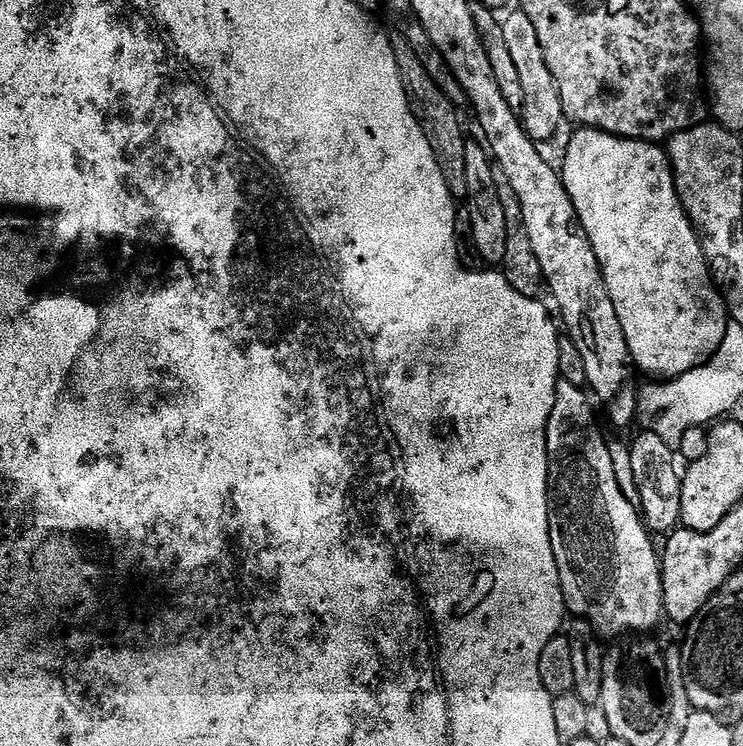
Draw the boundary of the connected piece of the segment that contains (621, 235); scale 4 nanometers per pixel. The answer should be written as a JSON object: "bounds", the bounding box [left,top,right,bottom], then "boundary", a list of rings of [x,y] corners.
{"bounds":[562,127,726,378],"boundary":[[[577,127],[575,131],[576,133],[568,140],[568,149],[564,152],[564,168],[562,167],[564,185],[574,202],[578,218],[590,238],[590,246],[594,246],[594,254],[600,263],[606,290],[610,290],[610,302],[614,302],[614,314],[618,314],[618,322],[622,322],[622,334],[626,334],[626,346],[630,346],[632,363],[641,373],[649,372],[652,375],[649,377],[652,378],[675,378],[686,374],[711,360],[720,343],[724,341],[726,309],[710,279],[708,263],[704,261],[700,249],[700,240],[696,236],[696,231],[692,229],[692,223],[684,213],[680,195],[676,192],[672,161],[669,160],[668,153],[663,147],[647,140],[624,140],[621,136],[610,135],[609,132],[599,132],[597,128]]]}

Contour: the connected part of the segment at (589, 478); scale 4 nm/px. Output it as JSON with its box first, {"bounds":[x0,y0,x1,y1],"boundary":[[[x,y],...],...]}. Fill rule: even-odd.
{"bounds":[544,380,664,637],"boundary":[[[561,380],[556,385],[556,401],[554,410],[550,410],[550,422],[544,433],[546,434],[546,450],[548,451],[548,533],[554,550],[554,558],[560,575],[560,585],[564,591],[564,603],[573,617],[587,620],[597,633],[605,632],[606,635],[615,637],[617,634],[648,634],[652,627],[664,616],[664,591],[662,590],[662,578],[660,577],[661,557],[658,548],[652,545],[653,537],[644,526],[643,519],[637,505],[632,504],[622,494],[622,486],[618,486],[618,478],[614,475],[614,462],[610,462],[610,450],[606,436],[600,433],[596,425],[596,412],[589,393],[584,388],[570,386],[570,382]]]}

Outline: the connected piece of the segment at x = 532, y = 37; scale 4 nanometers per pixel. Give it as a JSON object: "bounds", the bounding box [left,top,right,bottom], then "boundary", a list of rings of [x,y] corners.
{"bounds":[502,10,565,142],"boundary":[[[519,10],[512,11],[507,13],[508,17],[506,15],[503,17],[502,34],[506,38],[510,55],[514,57],[514,63],[524,87],[526,98],[522,102],[522,123],[531,140],[543,142],[559,130],[560,124],[565,123],[562,98],[558,94],[554,74],[550,74],[550,66],[546,66],[546,54],[542,54],[542,42],[538,42],[538,33],[530,23],[530,18],[526,18],[526,14]]]}

